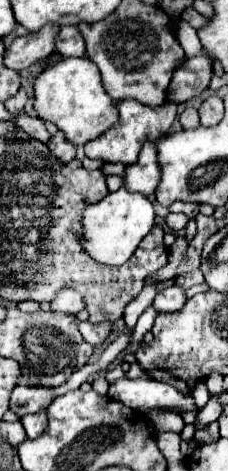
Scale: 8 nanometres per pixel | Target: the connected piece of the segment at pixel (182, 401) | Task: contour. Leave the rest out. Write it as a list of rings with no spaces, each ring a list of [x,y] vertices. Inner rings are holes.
[[[149,376],[119,378],[109,386],[107,396],[127,404],[135,412],[149,412],[151,408],[193,408],[193,398],[185,398],[173,386],[155,382]]]

